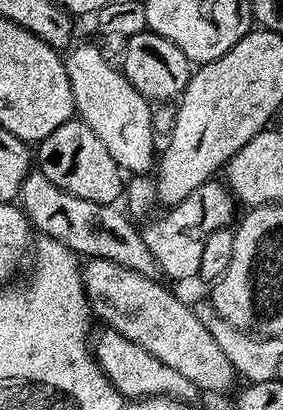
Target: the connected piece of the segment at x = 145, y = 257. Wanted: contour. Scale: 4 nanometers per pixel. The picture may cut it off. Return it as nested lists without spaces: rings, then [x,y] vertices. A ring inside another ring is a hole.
[[[31,170],[27,174],[21,187],[19,207],[34,229],[43,231],[41,233],[50,240],[63,242],[82,257],[115,262],[152,280],[162,275],[159,262],[155,262],[155,254],[151,254],[147,242],[143,242],[141,228],[133,225],[134,221],[124,211],[121,213],[120,207],[87,202],[87,198],[67,194],[67,190],[55,186],[51,178],[40,170]]]

